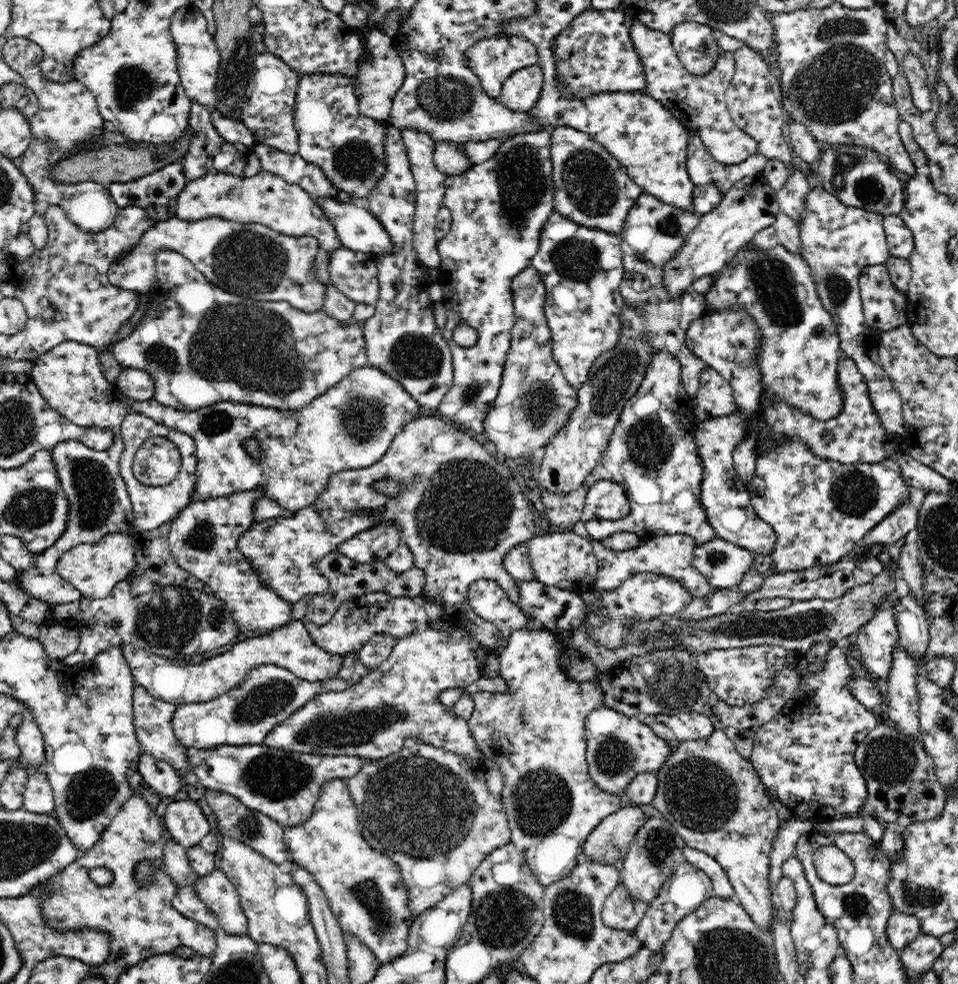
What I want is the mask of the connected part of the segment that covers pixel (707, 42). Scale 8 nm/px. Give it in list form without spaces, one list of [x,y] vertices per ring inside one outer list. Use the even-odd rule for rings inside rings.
[[[697,22],[680,23],[671,30],[671,43],[688,72],[694,75],[707,73],[724,52],[712,36],[713,32],[709,26]]]

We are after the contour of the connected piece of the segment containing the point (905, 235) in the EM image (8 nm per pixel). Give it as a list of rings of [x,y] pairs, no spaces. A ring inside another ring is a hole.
[[[900,215],[883,217],[883,229],[887,236],[888,250],[891,256],[909,260],[915,249],[913,232],[900,218]]]

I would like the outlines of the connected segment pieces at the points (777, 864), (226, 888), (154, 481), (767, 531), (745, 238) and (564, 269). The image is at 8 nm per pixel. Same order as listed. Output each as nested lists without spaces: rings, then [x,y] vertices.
[[[794,817],[782,820],[779,823],[770,855],[771,872],[769,880],[771,881],[772,890],[776,888],[776,884],[783,877],[782,865],[786,862],[786,858],[795,856],[800,836],[803,836],[805,832],[812,831],[814,826],[815,824],[810,820]]]
[[[220,870],[198,876],[195,880],[195,893],[213,912],[220,927],[230,935],[246,935],[248,918],[240,904],[240,895],[234,884]]]
[[[153,437],[135,452],[134,476],[144,485],[170,484],[180,472],[181,454],[170,440]]]
[[[737,409],[730,415],[705,420],[697,424],[694,434],[695,444],[699,449],[699,457],[703,460],[700,502],[703,504],[707,521],[712,525],[712,528],[715,528],[718,537],[734,543],[738,547],[745,548],[754,554],[771,554],[775,550],[776,533],[772,525],[764,522],[755,513],[751,503],[751,495],[746,488],[747,484],[744,480],[741,480],[733,463],[733,452],[736,447],[740,446],[740,442],[744,440],[744,436],[752,438],[751,432],[748,432],[748,418],[746,414],[743,414],[743,412]]]
[[[764,174],[744,177],[734,183],[714,210],[701,215],[698,226],[686,236],[682,248],[664,266],[662,286],[670,300],[683,298],[686,292],[692,291],[691,286],[701,276],[711,276],[722,270],[757,232],[773,226],[779,211],[777,190],[770,187]]]
[[[553,211],[543,226],[538,252],[531,260],[531,266],[539,272],[547,289],[544,311],[547,326],[551,331],[554,361],[560,366],[568,383],[577,389],[585,383],[594,362],[602,352],[612,350],[624,338],[621,334],[621,313],[625,305],[619,290],[624,274],[621,244],[620,234],[582,226]]]

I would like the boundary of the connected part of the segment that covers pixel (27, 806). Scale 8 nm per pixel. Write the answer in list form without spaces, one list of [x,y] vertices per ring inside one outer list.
[[[43,772],[32,773],[28,777],[22,810],[36,815],[54,815],[53,789],[49,784],[48,777]]]

